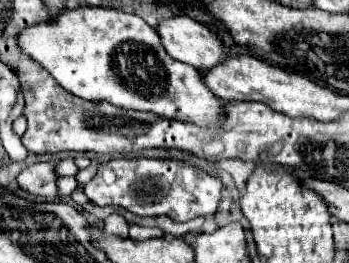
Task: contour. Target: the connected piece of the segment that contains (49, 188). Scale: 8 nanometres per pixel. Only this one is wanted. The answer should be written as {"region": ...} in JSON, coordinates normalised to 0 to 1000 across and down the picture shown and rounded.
{"region":[[[126,612],[126,620],[97,620],[86,635],[74,635],[52,673],[46,696],[57,719],[109,741],[109,749],[132,749],[132,757],[160,757],[166,726],[160,726],[160,665],[155,665],[155,612]]]}

